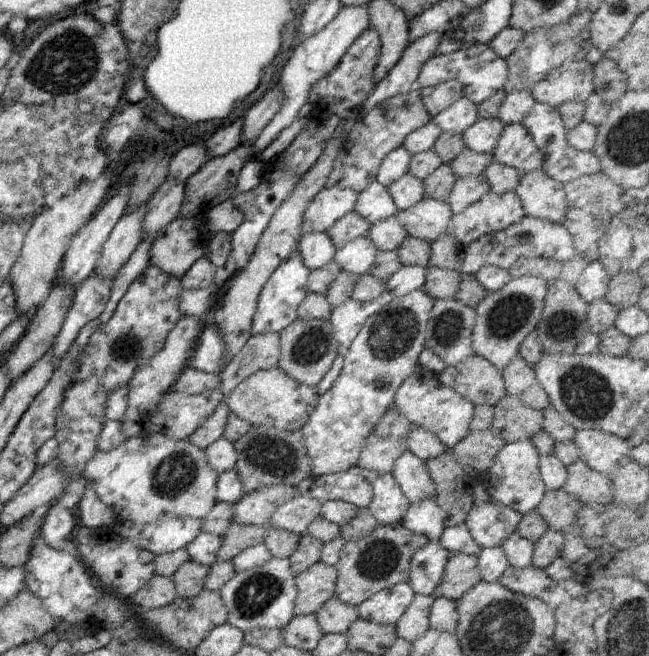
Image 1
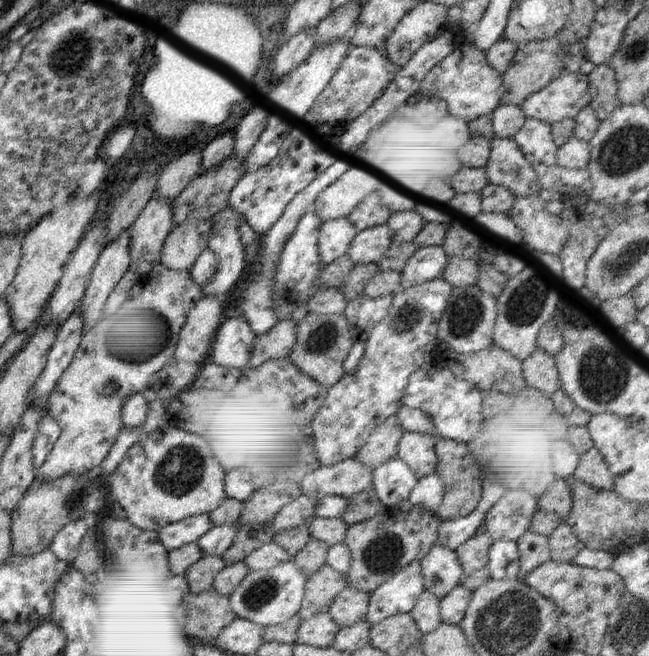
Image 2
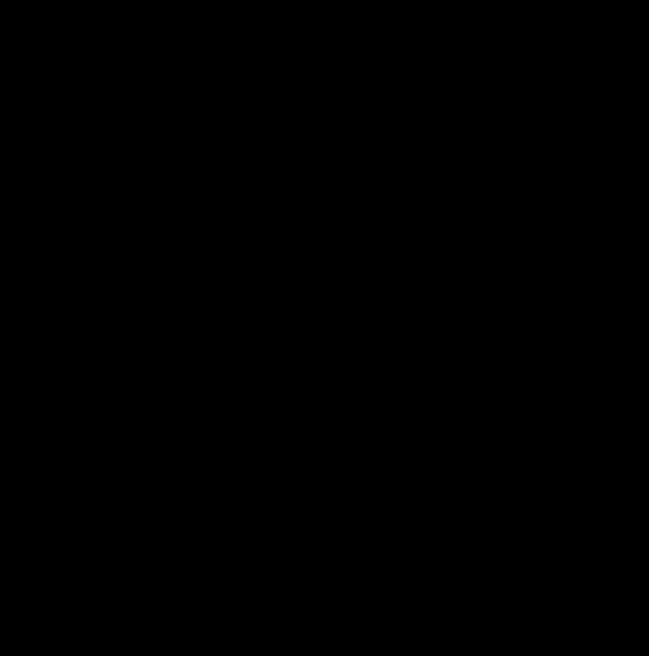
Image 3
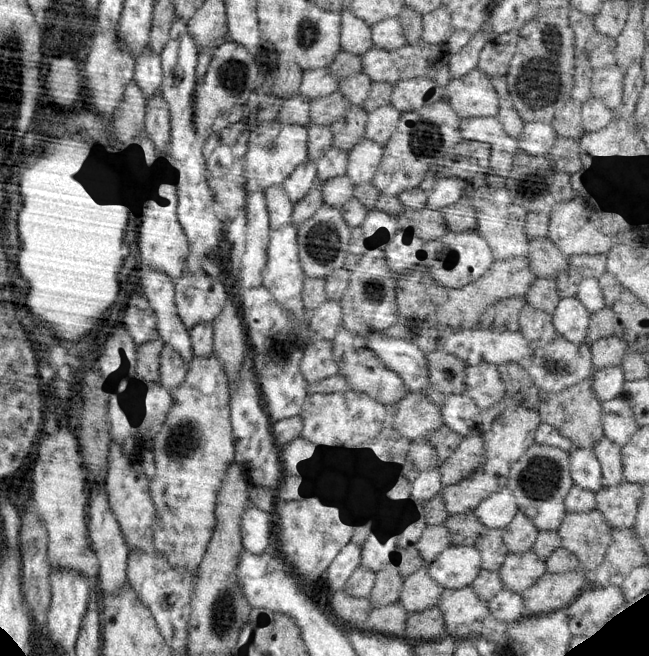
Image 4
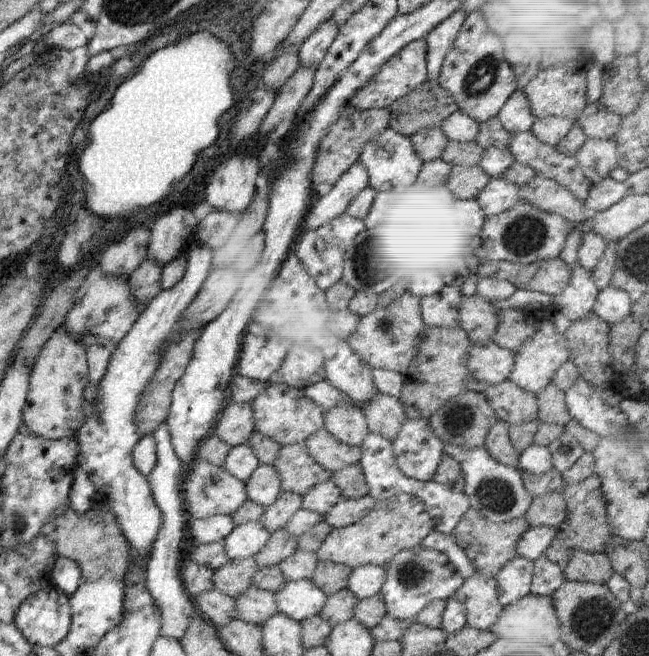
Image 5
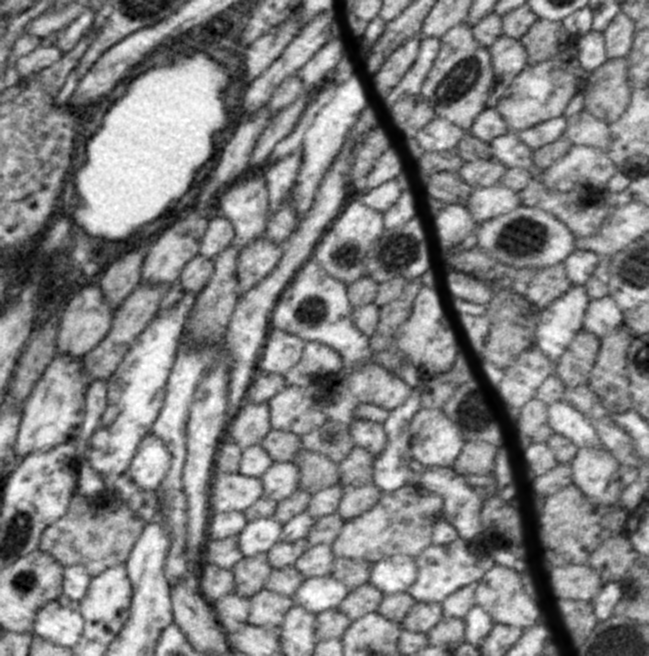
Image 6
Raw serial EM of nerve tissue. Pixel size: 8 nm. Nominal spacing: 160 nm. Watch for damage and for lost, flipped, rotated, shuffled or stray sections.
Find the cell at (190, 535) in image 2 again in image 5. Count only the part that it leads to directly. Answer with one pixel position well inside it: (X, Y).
(214, 529)

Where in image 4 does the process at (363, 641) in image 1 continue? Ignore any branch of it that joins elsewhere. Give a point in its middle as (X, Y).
(588, 536)

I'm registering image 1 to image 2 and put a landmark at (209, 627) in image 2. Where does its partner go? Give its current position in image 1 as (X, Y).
(207, 629)

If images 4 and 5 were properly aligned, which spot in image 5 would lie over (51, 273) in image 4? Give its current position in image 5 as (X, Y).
(135, 123)

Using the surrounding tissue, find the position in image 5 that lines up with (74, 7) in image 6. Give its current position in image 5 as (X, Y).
(69, 9)

